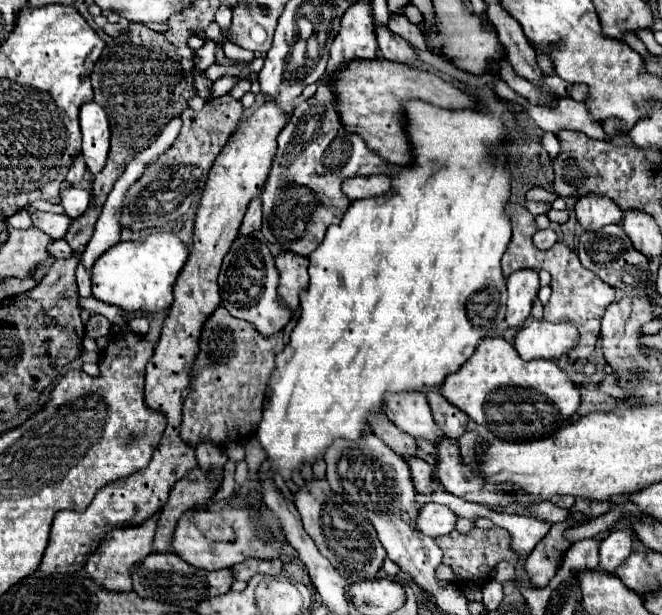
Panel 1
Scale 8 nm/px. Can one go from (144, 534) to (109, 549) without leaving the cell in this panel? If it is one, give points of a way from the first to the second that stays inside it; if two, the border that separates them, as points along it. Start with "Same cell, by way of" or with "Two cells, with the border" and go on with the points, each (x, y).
Same cell, by way of (132, 543)

